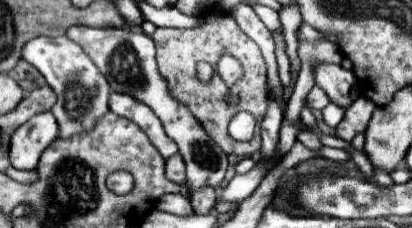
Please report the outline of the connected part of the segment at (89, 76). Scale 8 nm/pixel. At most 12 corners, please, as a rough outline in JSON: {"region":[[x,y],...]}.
{"region":[[37,36],[21,58],[57,94],[69,138],[109,112],[111,88],[67,36]]}

